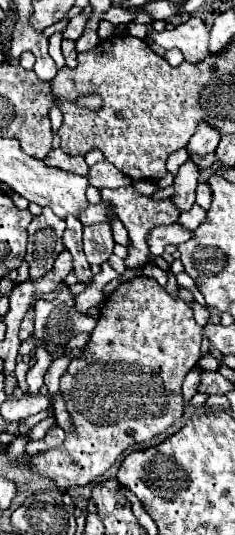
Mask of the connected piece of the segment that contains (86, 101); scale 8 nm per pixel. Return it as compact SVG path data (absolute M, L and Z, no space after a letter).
M83 95L83 97L77 101L77 105L79 105L79 107L85 107L85 109L91 109L91 111L99 111L99 109L103 107L99 95Z

